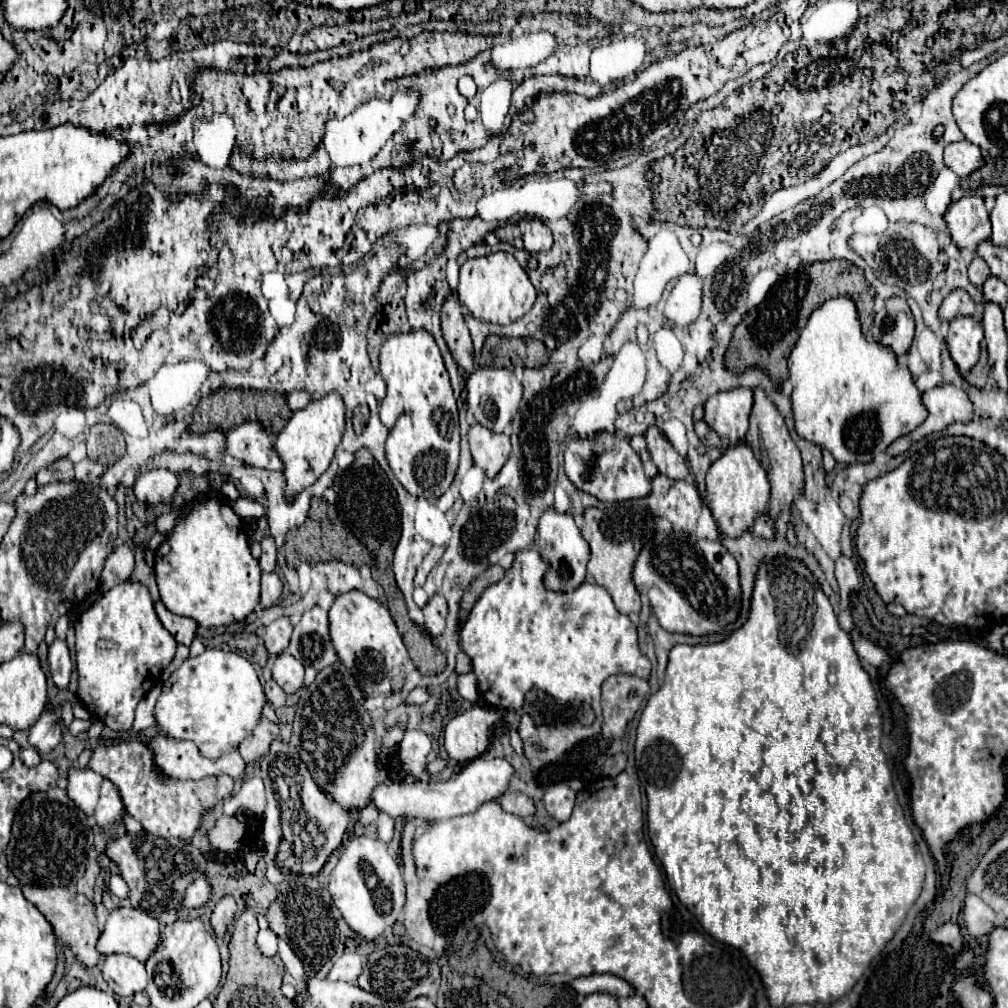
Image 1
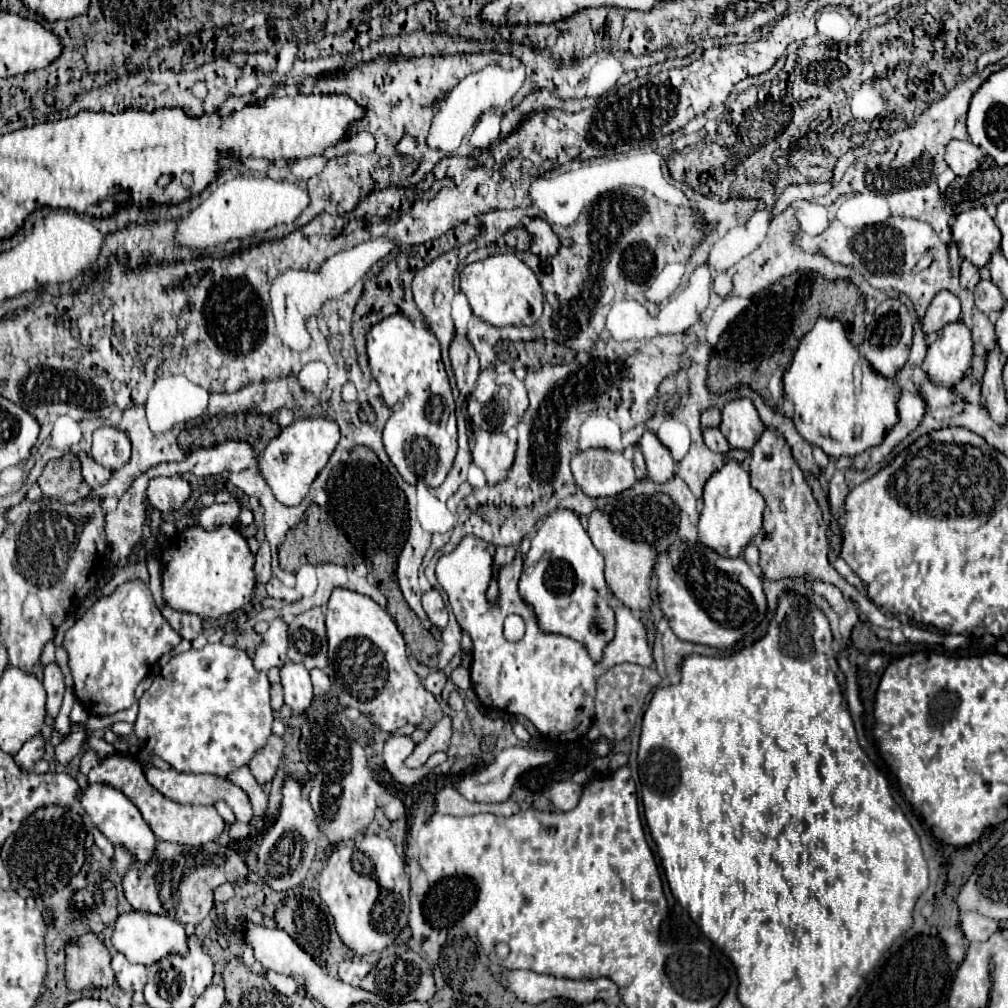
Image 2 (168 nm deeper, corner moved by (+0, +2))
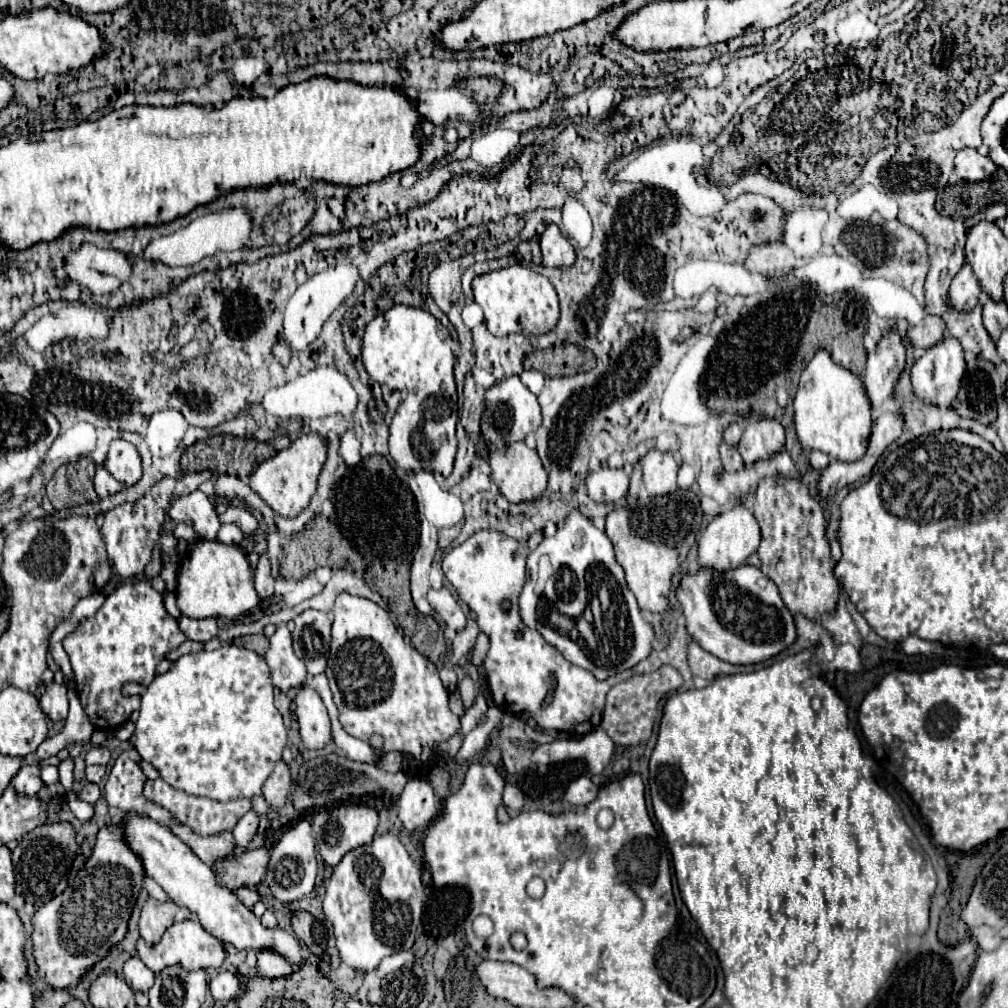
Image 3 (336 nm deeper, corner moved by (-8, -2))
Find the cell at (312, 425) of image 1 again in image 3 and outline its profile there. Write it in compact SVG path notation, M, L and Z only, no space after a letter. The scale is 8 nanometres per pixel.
M318 434L300 436L290 444L290 448L278 452L272 460L266 460L250 474L250 488L280 516L294 518L308 504L312 494L316 492L316 480L326 460L326 442Z

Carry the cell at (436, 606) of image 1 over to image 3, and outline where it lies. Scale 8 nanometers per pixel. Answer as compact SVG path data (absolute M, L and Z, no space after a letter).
M448 588L440 590L430 590L428 592L428 602L436 610L436 614L446 622L448 628L460 632L466 626L466 614L456 602L456 598L450 594Z

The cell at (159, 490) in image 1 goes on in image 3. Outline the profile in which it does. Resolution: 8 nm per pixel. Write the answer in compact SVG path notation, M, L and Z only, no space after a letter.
M196 490L188 496L172 500L168 514L174 522L184 522L192 526L202 540L216 540L220 520L212 500L204 492Z

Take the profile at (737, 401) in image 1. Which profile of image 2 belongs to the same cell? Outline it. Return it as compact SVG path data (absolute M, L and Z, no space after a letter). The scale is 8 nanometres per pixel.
M738 398L738 400L730 400L722 408L722 420L718 428L732 448L750 450L752 444L760 438L760 432L764 430L764 422L760 420L752 400Z

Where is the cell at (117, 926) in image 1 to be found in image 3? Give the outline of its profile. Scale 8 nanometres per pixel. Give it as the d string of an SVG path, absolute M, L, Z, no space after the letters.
M182 920L182 922L176 922L172 924L172 928L168 928L160 940L160 944L156 946L146 946L144 940L140 938L138 940L138 956L140 960L154 972L162 972L166 966L174 966L174 964L180 964L184 970L216 970L222 966L224 958L226 958L226 950L224 950L224 944L210 936L198 920Z

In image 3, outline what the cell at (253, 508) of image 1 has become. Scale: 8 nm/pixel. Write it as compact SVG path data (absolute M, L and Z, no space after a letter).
M222 524L220 532L218 532L218 540L224 544L240 544L242 538L244 538L244 534L236 524Z

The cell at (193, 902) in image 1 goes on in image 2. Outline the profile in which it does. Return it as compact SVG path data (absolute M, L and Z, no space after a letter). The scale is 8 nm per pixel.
M224 882L222 886L218 886L218 888L214 890L214 900L216 900L216 904L224 904L226 900L230 900L230 898L232 898L232 894L234 894L232 884Z

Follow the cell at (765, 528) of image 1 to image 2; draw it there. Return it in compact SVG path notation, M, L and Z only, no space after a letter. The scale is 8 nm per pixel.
M750 542L748 546L746 546L746 552L744 552L744 560L758 572L760 568L758 568L758 558L760 558L760 552L758 552L758 546L754 544L754 542Z

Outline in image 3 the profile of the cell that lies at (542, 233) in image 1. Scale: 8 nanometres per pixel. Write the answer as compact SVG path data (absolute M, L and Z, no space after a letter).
M550 224L544 234L540 236L544 266L550 268L570 268L576 262L574 246L568 242L568 238L560 232L556 224Z

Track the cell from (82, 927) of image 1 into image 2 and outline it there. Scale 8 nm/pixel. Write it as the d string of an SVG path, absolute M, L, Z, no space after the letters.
M82 934L66 942L66 984L70 990L104 988L114 982L110 952L96 934Z

